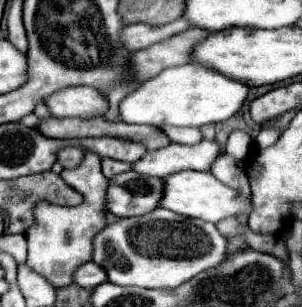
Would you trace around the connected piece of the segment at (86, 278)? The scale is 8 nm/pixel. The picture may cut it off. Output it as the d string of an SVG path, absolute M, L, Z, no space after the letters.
M87 262L75 272L75 284L89 288L89 290L95 288L97 284L103 284L105 280L107 280L107 272L101 270L101 266L97 266L95 262Z

